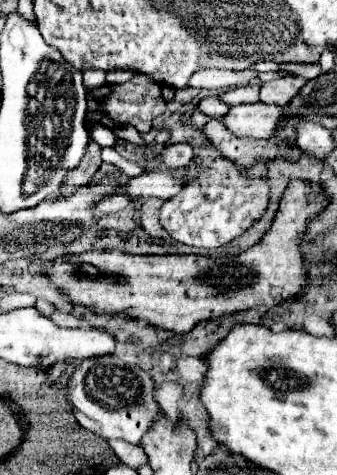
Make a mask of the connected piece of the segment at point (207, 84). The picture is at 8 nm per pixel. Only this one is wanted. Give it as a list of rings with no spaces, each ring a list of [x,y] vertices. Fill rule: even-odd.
[[[202,68],[200,72],[194,72],[188,80],[188,88],[206,88],[206,90],[226,90],[234,86],[248,86],[256,84],[256,72],[244,70],[244,72],[230,72],[230,70],[214,70],[214,68]]]

